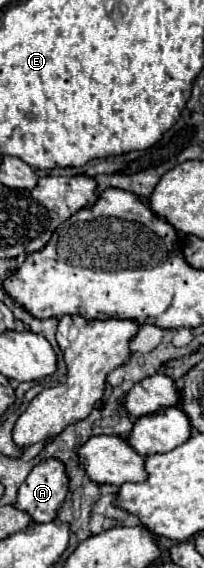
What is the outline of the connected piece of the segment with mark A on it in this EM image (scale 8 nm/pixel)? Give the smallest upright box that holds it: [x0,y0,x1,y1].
[16,458,70,522]

